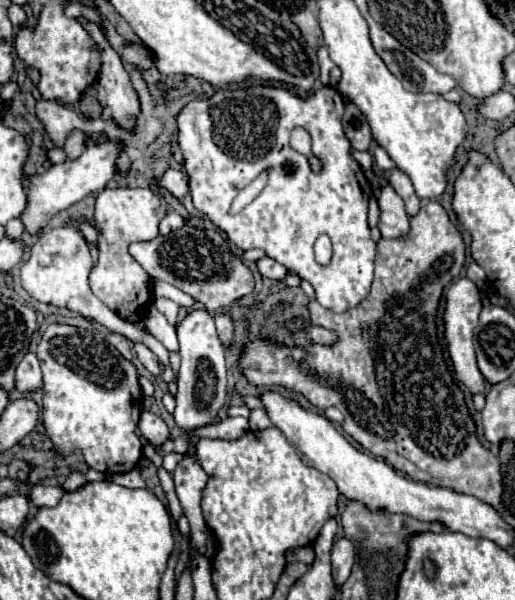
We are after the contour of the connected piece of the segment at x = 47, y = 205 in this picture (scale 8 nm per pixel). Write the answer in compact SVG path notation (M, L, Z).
M107 140L105 144L89 146L81 154L81 158L77 158L73 162L55 164L49 170L45 170L43 174L33 174L33 176L23 174L23 188L25 188L25 194L27 194L27 208L21 214L21 222L23 222L25 230L31 236L37 236L55 214L59 214L59 212L67 210L69 206L77 204L87 194L103 190L107 186L107 182L115 178L115 160L119 156L119 148L121 148L119 142Z

